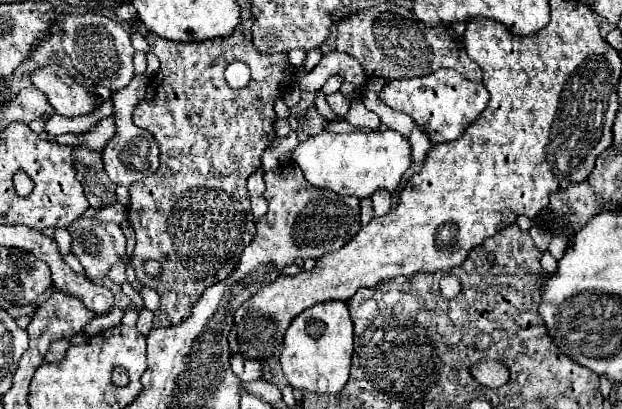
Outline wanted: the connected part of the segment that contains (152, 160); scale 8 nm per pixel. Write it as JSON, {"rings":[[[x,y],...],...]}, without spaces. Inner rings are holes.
{"rings":[[[137,74],[130,84],[125,88],[114,92],[114,124],[116,124],[116,134],[108,140],[104,152],[102,152],[102,160],[104,160],[104,168],[106,174],[110,176],[110,180],[114,184],[122,184],[122,186],[130,186],[136,180],[142,180],[146,176],[152,176],[158,168],[160,168],[160,160],[158,160],[158,144],[152,138],[152,134],[144,128],[138,128],[132,122],[132,112],[134,106],[144,99],[146,88],[149,84],[149,77],[146,74]]]}

